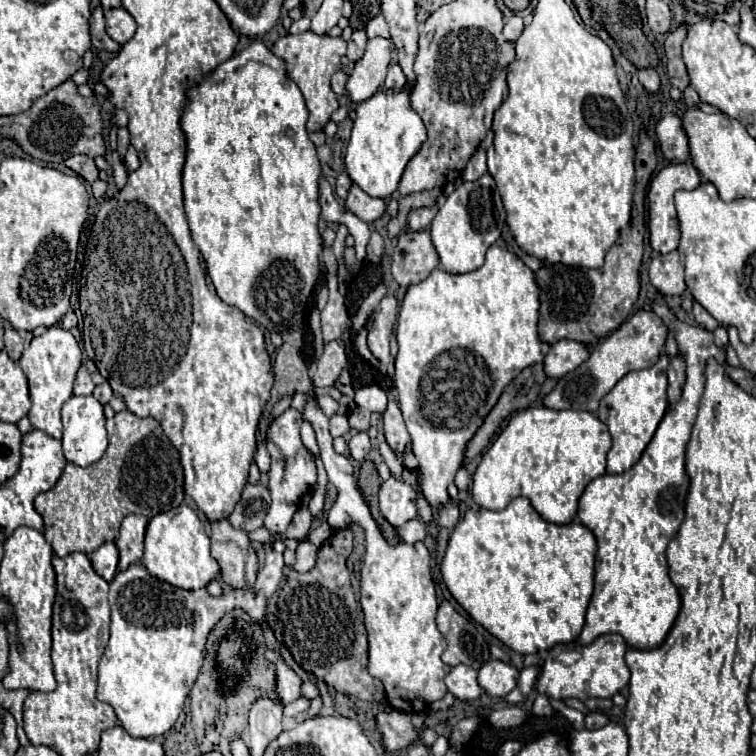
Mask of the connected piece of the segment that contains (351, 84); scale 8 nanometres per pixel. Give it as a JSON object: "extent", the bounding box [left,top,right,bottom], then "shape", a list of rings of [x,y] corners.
{"extent":[346,37,392,103],"shape":[[[382,37],[368,39],[364,57],[356,61],[356,65],[346,81],[348,99],[352,103],[368,101],[376,93],[376,89],[384,83],[390,57],[392,57],[390,39],[382,39]]]}

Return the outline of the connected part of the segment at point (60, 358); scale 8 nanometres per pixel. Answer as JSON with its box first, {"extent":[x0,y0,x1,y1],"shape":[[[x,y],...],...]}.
{"extent":[18,325,82,439],"shape":[[[58,325],[48,327],[44,335],[34,337],[30,341],[28,349],[24,349],[18,363],[24,369],[24,373],[28,377],[28,385],[30,385],[32,407],[28,411],[28,419],[32,423],[32,427],[44,431],[46,435],[50,435],[54,439],[60,439],[62,437],[60,409],[62,409],[64,401],[68,401],[72,397],[72,383],[74,383],[78,367],[82,365],[82,351],[80,351],[78,341],[72,337],[70,331],[66,331]]]}

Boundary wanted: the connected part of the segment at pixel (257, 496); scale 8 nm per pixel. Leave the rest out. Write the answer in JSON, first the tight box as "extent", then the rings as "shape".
{"extent":[228,483,270,531],"shape":[[[246,483],[242,489],[242,497],[228,519],[236,529],[254,531],[262,527],[268,505],[270,505],[268,487],[264,487],[262,483],[256,483],[256,485]]]}

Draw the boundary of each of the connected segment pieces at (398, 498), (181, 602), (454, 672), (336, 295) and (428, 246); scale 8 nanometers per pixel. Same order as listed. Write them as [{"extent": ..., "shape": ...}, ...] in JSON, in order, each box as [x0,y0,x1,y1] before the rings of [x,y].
[{"extent":[380,471,416,527],"shape":[[[404,471],[402,481],[396,481],[390,477],[380,485],[380,513],[392,527],[400,527],[410,519],[416,519],[416,473],[414,471]]]},{"extent":[96,549,284,739],"shape":[[[272,549],[266,555],[268,563],[260,569],[256,583],[250,589],[232,589],[222,593],[220,597],[208,595],[206,589],[200,591],[184,591],[178,587],[172,587],[170,583],[164,583],[156,577],[152,577],[144,565],[134,563],[124,571],[118,571],[114,581],[110,583],[108,591],[108,603],[112,609],[112,623],[110,623],[110,641],[106,645],[106,651],[100,659],[98,667],[98,691],[96,697],[104,703],[108,703],[116,717],[120,719],[120,725],[130,733],[130,737],[142,739],[142,737],[156,737],[166,733],[174,727],[176,719],[184,711],[186,697],[190,695],[190,689],[194,681],[200,675],[202,663],[206,659],[206,641],[216,623],[232,609],[242,608],[251,618],[254,625],[264,623],[264,611],[266,611],[269,596],[276,591],[284,577],[284,559],[282,555],[276,555]]]},{"extent":[446,665,482,701],"shape":[[[456,665],[446,675],[446,687],[460,701],[474,701],[482,695],[482,689],[480,689],[476,677],[478,677],[478,673],[472,667]]]},{"extent":[320,281,348,343],"shape":[[[330,281],[328,287],[330,287],[330,299],[328,299],[326,307],[320,313],[324,343],[340,339],[340,335],[346,329],[346,321],[348,321],[348,313],[346,313],[346,305],[344,305],[344,295],[338,291],[338,285],[334,281]]]},{"extent":[392,229,438,287],"shape":[[[428,229],[420,233],[402,231],[392,255],[392,277],[402,287],[416,285],[438,267],[438,261]]]}]

